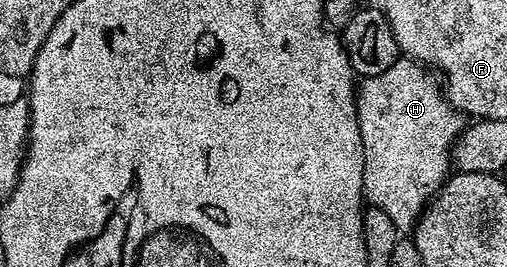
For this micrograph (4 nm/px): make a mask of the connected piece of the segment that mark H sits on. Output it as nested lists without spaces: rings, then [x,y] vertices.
[[[401,56],[387,68],[387,72],[364,79],[357,91],[357,119],[363,136],[364,201],[372,209],[391,216],[391,224],[395,224],[399,232],[412,231],[433,195],[450,177],[453,146],[463,129],[461,111],[449,105],[438,79],[436,82],[432,76],[420,62]]]

